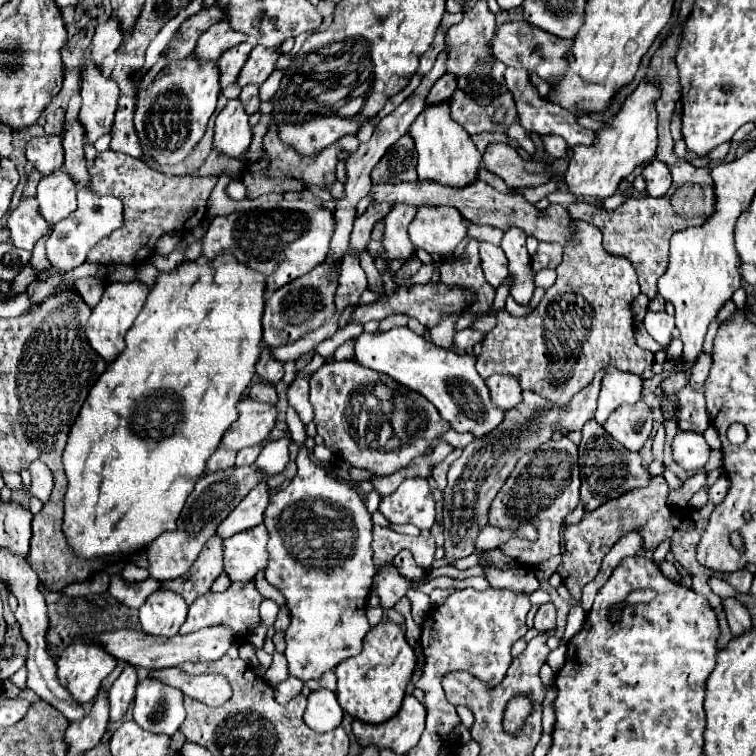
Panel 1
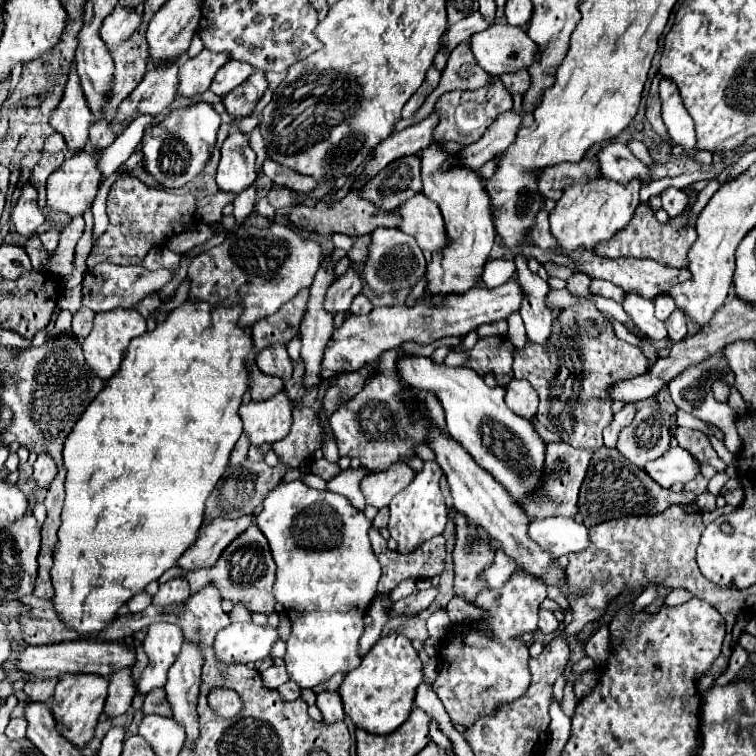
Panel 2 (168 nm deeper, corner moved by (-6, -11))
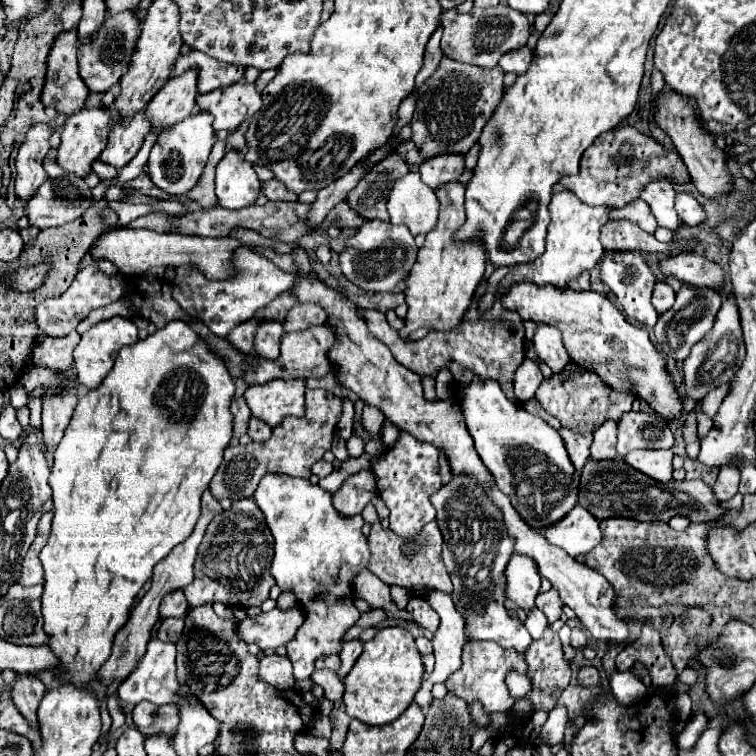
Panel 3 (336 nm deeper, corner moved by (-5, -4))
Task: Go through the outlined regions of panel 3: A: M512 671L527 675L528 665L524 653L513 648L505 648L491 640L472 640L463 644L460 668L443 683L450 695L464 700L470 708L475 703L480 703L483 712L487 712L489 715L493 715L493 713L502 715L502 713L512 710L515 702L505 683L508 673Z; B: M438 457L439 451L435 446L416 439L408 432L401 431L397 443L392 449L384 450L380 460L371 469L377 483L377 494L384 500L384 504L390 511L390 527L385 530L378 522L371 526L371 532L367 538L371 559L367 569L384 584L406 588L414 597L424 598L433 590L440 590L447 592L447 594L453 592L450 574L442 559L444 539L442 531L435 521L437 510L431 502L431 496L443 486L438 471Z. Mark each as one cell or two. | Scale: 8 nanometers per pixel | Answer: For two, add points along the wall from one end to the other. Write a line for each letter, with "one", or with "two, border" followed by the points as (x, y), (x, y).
A: one
B: two, border (434, 521), (432, 520), (427, 523), (414, 536), (409, 537), (398, 535), (389, 529)

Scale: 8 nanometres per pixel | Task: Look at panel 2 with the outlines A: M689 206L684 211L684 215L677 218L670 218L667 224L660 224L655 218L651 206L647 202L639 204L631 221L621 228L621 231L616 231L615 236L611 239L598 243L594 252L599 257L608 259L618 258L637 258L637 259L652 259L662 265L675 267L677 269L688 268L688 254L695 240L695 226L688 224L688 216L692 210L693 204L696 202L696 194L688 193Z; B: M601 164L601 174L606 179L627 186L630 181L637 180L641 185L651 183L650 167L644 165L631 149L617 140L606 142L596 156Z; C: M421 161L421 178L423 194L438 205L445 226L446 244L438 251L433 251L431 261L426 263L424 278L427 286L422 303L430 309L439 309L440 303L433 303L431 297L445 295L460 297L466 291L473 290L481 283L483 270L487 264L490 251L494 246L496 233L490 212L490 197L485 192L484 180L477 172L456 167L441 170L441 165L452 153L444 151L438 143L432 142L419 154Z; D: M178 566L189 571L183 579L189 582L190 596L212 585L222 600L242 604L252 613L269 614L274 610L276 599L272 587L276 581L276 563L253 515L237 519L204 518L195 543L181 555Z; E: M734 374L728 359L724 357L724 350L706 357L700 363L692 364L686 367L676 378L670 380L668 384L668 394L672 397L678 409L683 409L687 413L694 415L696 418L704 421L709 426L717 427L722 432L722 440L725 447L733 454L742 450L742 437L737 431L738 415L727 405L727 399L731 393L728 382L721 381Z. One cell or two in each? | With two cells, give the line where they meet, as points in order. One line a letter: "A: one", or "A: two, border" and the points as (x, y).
A: one
B: one
C: one
D: two, border (254, 523), (251, 523), (243, 530), (220, 553), (211, 566), (189, 571)
E: two, border (720, 381), (717, 380), (711, 386), (711, 390), (713, 396), (725, 404)

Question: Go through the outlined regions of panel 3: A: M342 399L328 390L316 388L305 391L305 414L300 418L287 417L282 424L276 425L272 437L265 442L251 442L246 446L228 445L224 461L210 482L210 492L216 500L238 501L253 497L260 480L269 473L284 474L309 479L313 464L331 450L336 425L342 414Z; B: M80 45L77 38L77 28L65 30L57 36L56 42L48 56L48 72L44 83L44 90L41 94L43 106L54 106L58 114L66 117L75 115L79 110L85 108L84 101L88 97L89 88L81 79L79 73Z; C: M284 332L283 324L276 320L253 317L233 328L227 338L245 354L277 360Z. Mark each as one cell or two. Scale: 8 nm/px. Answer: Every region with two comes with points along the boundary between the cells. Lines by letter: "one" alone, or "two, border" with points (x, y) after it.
A: one
B: one
C: two, border (265, 321), (258, 326), (254, 333), (254, 353)

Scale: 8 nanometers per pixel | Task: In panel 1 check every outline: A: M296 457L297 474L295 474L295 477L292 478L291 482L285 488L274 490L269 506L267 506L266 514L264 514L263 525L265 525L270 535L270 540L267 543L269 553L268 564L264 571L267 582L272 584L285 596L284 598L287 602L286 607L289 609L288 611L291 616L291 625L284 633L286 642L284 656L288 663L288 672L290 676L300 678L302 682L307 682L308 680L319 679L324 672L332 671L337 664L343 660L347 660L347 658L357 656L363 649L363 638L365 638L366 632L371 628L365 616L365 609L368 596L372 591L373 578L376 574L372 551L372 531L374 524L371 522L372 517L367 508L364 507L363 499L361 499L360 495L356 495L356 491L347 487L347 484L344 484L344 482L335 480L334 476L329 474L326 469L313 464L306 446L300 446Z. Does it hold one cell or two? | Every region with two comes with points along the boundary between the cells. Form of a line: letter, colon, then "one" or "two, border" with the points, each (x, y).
A: one

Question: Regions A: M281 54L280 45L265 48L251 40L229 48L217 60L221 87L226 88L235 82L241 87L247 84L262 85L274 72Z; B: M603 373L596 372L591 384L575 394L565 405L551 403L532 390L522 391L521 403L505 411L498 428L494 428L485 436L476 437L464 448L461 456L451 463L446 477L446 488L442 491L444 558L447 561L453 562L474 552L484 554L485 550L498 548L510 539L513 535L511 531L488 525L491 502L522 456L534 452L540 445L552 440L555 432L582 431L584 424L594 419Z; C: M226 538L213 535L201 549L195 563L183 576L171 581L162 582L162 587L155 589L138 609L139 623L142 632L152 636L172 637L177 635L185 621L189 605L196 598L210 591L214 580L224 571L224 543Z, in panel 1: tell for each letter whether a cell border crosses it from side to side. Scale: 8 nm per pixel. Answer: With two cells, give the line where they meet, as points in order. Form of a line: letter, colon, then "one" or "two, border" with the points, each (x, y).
A: two, border (255, 44), (250, 49), (236, 82)
B: two, border (488, 525), (485, 525), (475, 537), (475, 551)
C: two, border (162, 587), (168, 587), (176, 591), (188, 605)

